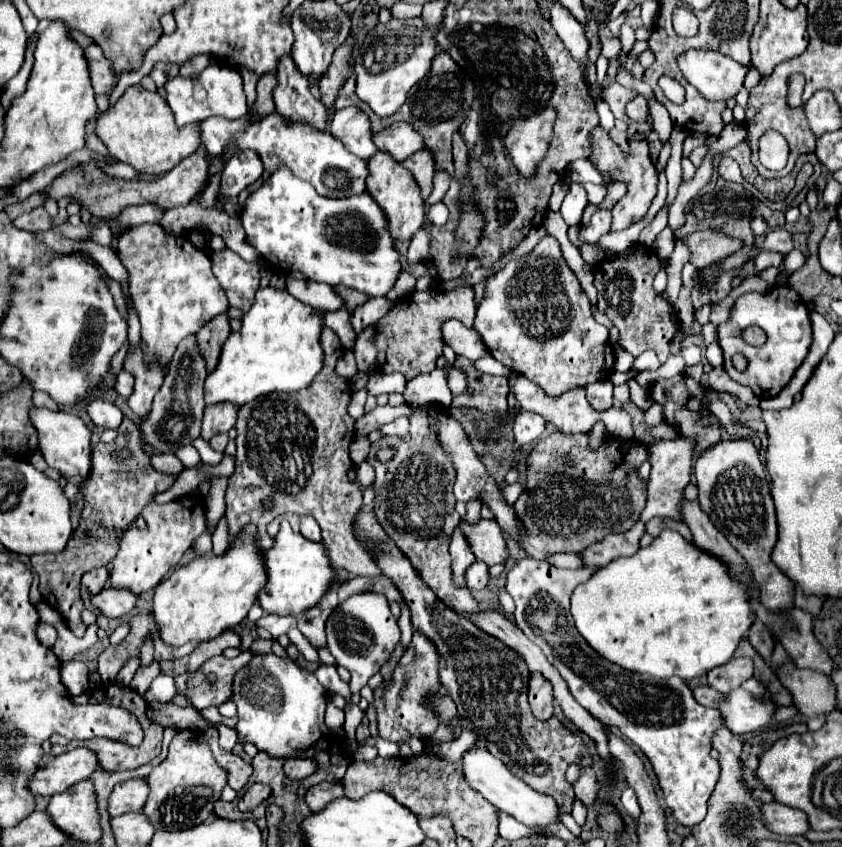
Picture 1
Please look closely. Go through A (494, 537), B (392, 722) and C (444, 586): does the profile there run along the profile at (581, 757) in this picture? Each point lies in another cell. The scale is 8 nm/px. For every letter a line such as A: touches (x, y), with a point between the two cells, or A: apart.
A: apart
B: touches (437, 651)
C: touches (407, 557)

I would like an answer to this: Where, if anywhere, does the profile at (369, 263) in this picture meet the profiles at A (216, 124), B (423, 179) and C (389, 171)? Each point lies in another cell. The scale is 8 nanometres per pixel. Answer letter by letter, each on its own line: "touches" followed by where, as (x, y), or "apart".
A: touches (312, 185)
B: apart
C: touches (383, 213)

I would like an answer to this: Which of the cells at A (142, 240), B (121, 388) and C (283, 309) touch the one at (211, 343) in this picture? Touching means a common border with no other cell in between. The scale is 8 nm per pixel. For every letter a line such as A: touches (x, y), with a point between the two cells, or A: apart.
A: touches (209, 321)
B: apart
C: touches (220, 353)

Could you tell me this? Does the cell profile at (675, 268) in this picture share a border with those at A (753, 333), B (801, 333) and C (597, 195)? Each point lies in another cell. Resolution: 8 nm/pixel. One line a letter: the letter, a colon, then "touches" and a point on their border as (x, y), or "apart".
A: apart
B: apart
C: apart

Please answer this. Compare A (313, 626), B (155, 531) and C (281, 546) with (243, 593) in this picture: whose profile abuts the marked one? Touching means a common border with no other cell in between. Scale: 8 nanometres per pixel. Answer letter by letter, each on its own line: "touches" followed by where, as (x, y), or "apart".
A: apart
B: touches (165, 576)
C: touches (267, 576)

